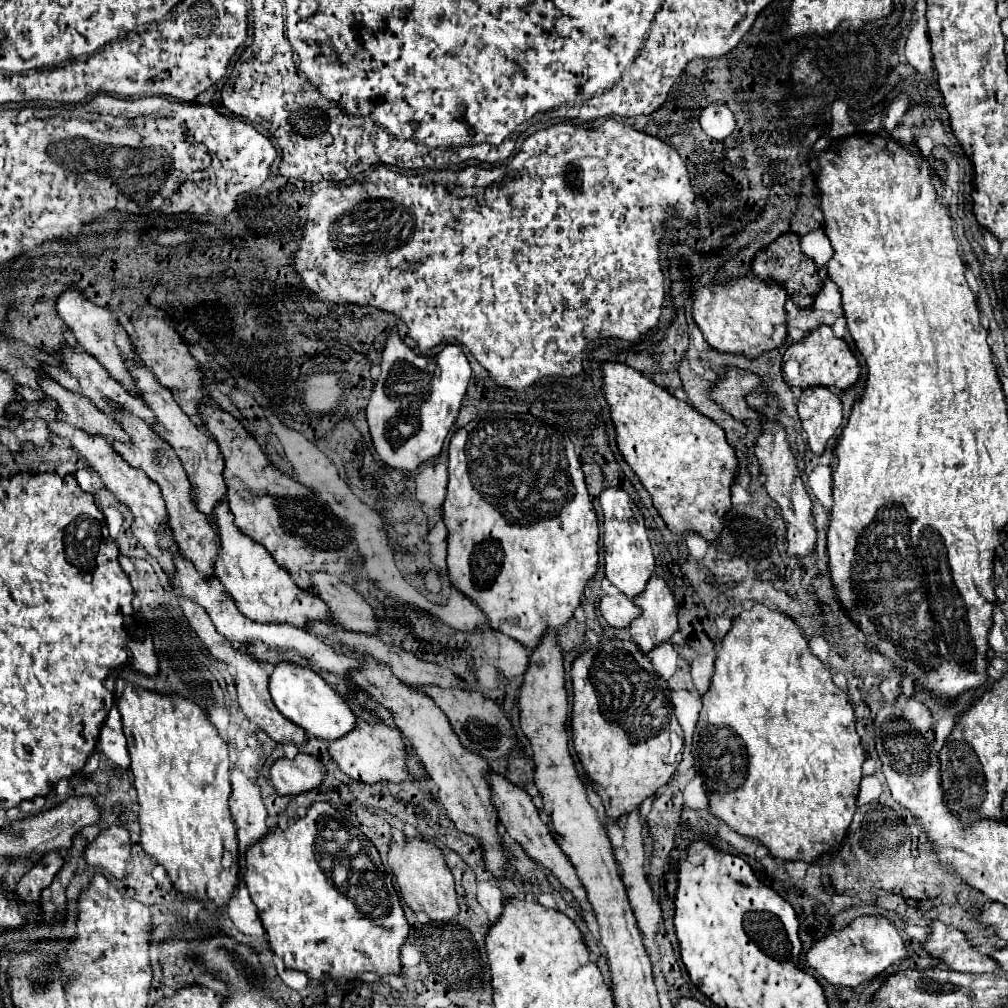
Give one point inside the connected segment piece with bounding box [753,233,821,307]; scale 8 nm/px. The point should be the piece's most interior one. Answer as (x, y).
(783, 261)

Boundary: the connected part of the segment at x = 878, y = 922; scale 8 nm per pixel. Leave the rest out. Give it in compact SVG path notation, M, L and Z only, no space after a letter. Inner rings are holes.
M861 915L841 931L831 931L819 939L807 953L807 965L837 987L857 987L859 983L881 975L887 967L901 963L905 957L905 941L891 919L881 915Z

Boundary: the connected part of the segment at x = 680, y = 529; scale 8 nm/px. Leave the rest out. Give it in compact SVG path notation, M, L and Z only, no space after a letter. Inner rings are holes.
M603 361L603 363L601 363L601 373L603 373L603 397L605 397L605 401L609 403L611 421L613 421L613 425L615 425L615 435L617 435L617 447L619 447L623 459L629 463L629 467L631 467L631 469L637 473L637 477L641 479L643 487L649 491L649 495L651 495L651 499L653 499L653 505L655 505L655 509L659 511L659 515L663 517L663 521L667 523L667 527L669 527L673 533L679 533L679 535L683 535L685 531L695 531L695 533L699 533L701 537L705 537L707 541L715 541L715 539L719 537L721 529L723 529L723 515L725 515L725 511L727 511L729 505L731 505L729 487L731 487L731 483L733 483L733 479L735 479L735 473L737 473L737 457L735 457L733 447L725 441L723 429L721 429L719 425L715 425L711 419L707 419L705 415L701 415L693 405L689 405L687 401L677 399L677 397L671 395L665 387L655 385L649 377L645 377L643 373L635 371L635 369L629 367L629 365L613 363L613 361Z

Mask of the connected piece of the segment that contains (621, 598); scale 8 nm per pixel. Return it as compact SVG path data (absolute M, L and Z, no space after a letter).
M617 593L617 595L605 595L599 601L599 611L605 617L605 621L611 627L627 627L635 617L641 615L639 607L635 607L635 603L631 599L627 599L627 595Z

